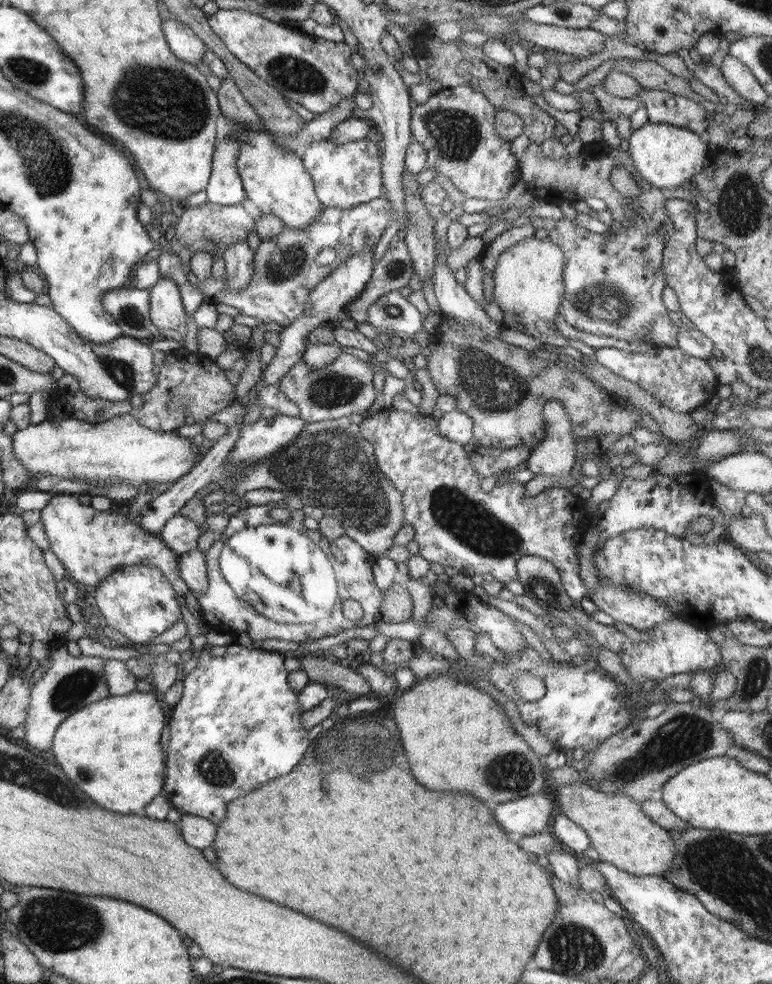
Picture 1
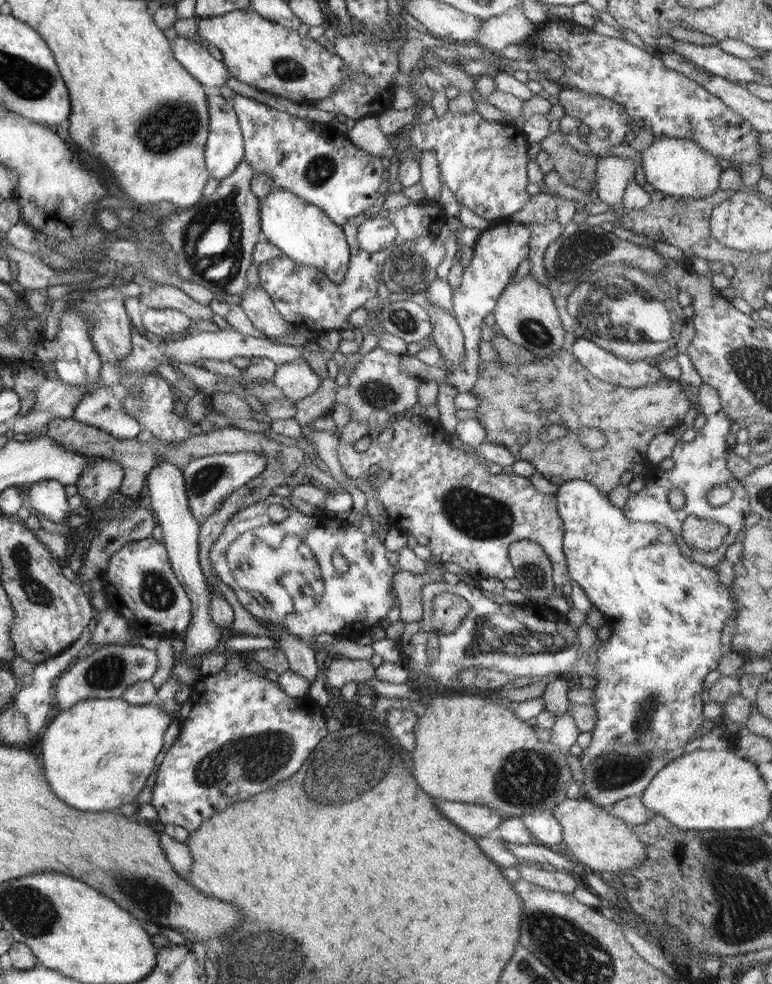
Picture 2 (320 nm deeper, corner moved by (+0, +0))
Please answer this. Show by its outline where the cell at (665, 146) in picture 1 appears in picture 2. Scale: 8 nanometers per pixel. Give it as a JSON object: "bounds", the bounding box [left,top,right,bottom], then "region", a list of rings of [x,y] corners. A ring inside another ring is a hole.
{"bounds":[638,137,724,199],"region":[[[662,137],[654,139],[652,144],[649,144],[646,149],[640,152],[638,158],[643,166],[647,182],[652,184],[656,191],[676,197],[677,199],[698,199],[715,194],[720,186],[721,172],[724,169],[723,163],[719,162],[712,154],[702,150],[696,142],[682,138]]]}

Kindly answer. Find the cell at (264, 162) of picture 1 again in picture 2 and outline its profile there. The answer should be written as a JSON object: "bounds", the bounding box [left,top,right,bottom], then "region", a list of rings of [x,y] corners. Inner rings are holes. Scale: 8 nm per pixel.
{"bounds":[260,190,350,284],"region":[[[274,190],[260,201],[261,234],[268,243],[278,247],[292,261],[311,267],[326,281],[341,284],[350,261],[350,250],[346,236],[328,215],[318,207],[304,203],[292,192]]]}

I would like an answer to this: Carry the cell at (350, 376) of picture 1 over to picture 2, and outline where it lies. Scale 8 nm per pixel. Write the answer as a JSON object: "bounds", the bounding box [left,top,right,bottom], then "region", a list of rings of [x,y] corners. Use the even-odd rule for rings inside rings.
{"bounds":[335,347,420,436],"region":[[[376,347],[354,364],[352,372],[348,374],[349,383],[337,387],[335,404],[345,404],[351,410],[351,420],[366,422],[370,436],[377,426],[385,422],[391,424],[395,415],[405,413],[418,402],[420,380],[402,369],[400,357]]]}

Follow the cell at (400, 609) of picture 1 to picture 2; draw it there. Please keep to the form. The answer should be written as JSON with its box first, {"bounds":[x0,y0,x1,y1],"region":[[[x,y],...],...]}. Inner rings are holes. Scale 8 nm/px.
{"bounds":[392,571,424,623],"region":[[[397,571],[393,574],[392,594],[404,623],[418,622],[423,617],[421,590],[424,583],[423,576],[408,571]]]}

